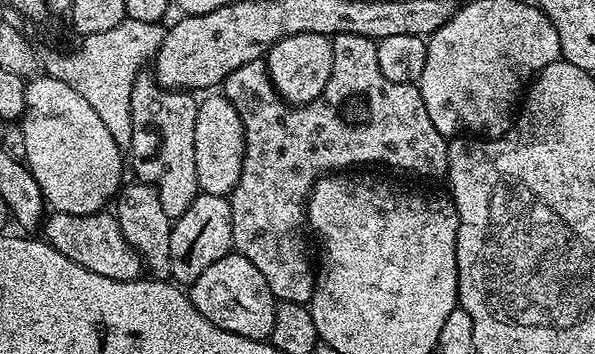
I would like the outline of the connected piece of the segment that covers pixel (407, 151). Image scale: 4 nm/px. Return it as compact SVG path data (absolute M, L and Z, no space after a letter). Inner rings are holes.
M337 35L332 39L334 69L328 86L334 89L331 95L336 103L348 98L364 99L368 106L368 120L357 127L347 123L332 103L317 101L311 106L285 103L277 95L263 62L242 65L242 69L234 69L234 73L224 78L222 94L233 103L245 127L244 164L241 177L230 196L234 225L232 246L235 254L245 255L250 265L254 265L254 269L266 277L270 293L279 302L305 305L312 302L316 276L311 270L308 272L308 255L304 252L303 241L296 236L296 230L305 226L308 195L312 192L312 186L324 175L341 169L364 169L367 163L397 167L400 171L425 175L428 179L436 179L439 175L441 178L448 170L449 140L434 129L434 121L430 121L430 113L426 113L426 101L422 101L419 86L415 83L395 83L390 81L390 77L382 77L382 69L378 69L376 45L377 40L357 35Z

